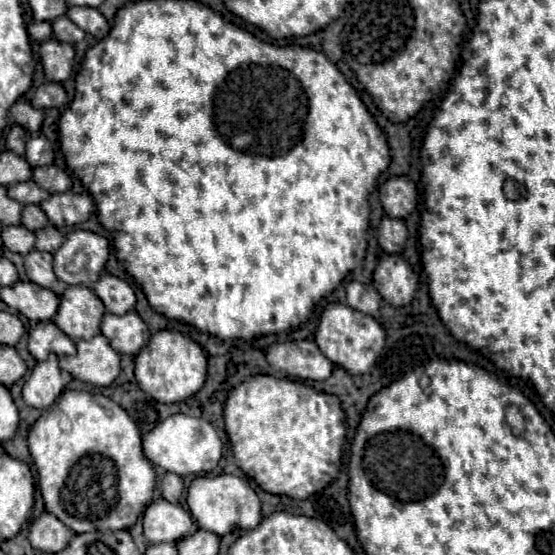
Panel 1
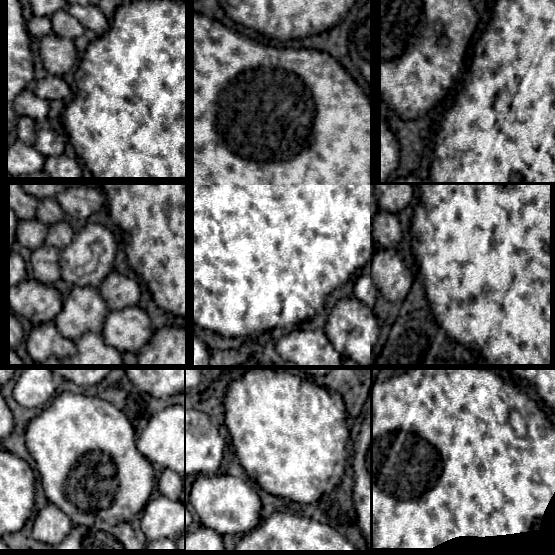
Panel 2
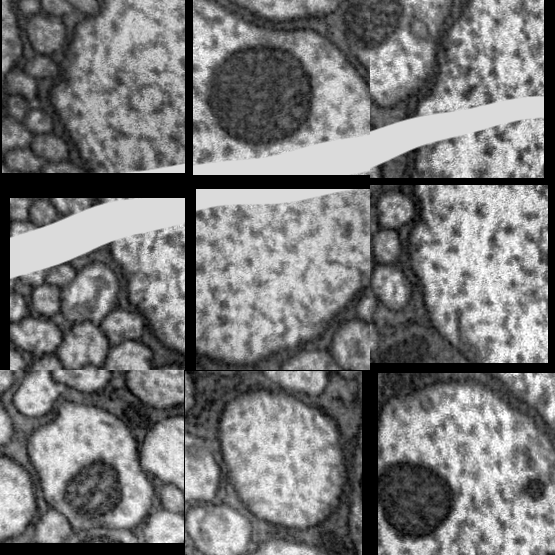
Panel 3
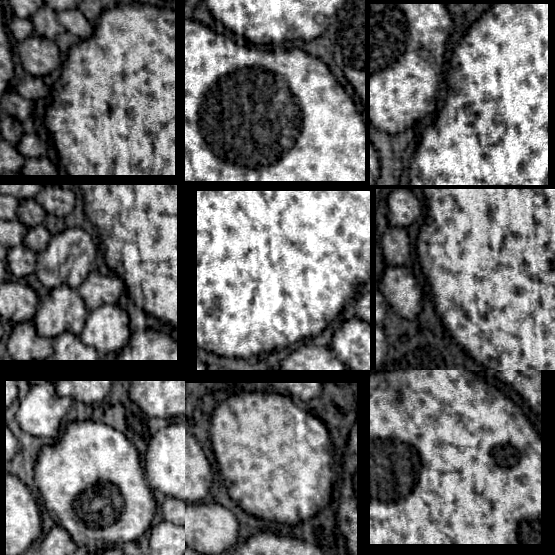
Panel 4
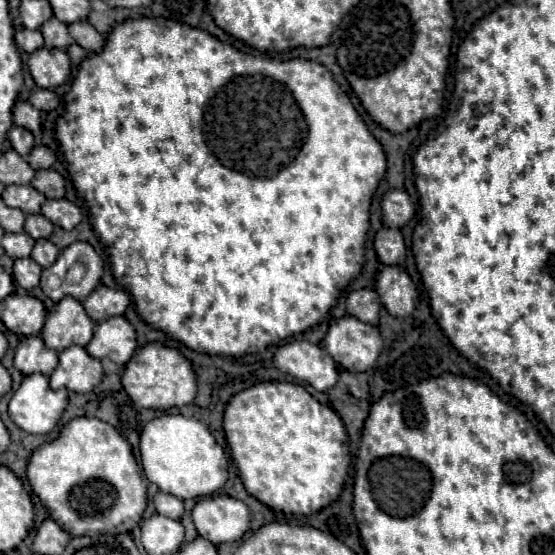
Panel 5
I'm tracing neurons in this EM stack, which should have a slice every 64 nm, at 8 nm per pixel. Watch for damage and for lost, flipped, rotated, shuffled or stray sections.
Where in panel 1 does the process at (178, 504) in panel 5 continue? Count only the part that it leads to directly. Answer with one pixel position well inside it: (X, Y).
(172, 486)

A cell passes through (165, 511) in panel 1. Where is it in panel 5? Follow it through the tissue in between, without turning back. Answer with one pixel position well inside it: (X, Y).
(161, 537)

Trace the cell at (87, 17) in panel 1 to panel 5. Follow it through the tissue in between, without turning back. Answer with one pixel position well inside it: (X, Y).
(85, 35)

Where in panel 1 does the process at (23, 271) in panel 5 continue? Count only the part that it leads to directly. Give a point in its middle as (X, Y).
(38, 264)

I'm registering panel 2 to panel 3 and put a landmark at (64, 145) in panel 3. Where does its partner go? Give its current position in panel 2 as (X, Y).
(75, 169)

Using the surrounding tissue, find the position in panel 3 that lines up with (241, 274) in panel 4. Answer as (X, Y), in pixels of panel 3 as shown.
(243, 285)

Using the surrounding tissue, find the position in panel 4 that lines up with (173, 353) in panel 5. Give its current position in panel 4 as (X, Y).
(165, 343)

